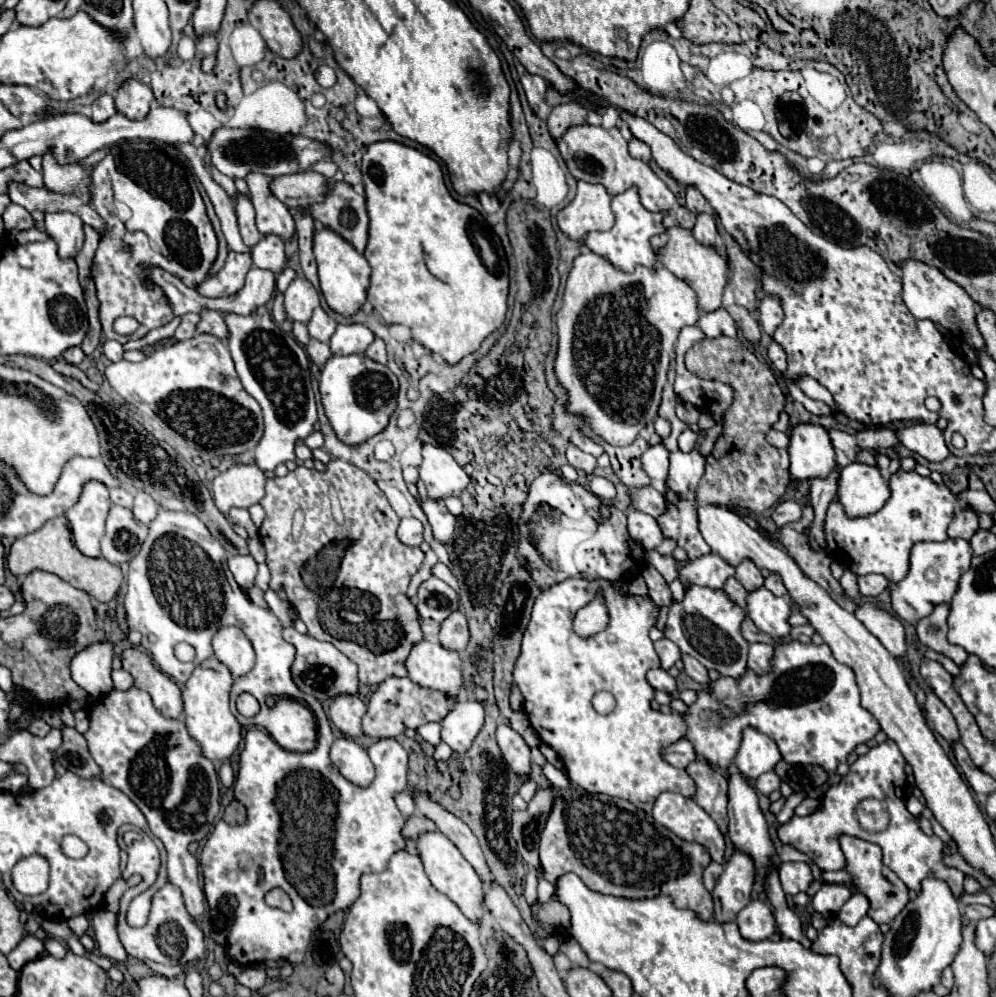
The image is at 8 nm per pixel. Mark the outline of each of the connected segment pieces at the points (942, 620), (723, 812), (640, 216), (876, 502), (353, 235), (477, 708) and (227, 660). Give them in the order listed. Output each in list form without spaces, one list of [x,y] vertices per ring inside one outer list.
[[[939,604],[929,616],[917,622],[917,636],[921,644],[925,644],[927,648],[945,654],[955,664],[965,664],[967,652],[961,646],[949,644],[947,640],[947,616],[949,616],[949,606]]]
[[[695,760],[685,768],[685,772],[695,782],[693,800],[699,804],[719,826],[719,830],[727,832],[727,778],[717,772],[711,764]]]
[[[629,188],[627,192],[619,194],[613,198],[611,202],[611,208],[613,208],[613,214],[615,214],[615,224],[611,230],[607,232],[591,232],[587,238],[585,238],[585,246],[595,252],[597,256],[609,260],[615,268],[621,268],[623,272],[633,272],[635,266],[643,264],[643,266],[657,266],[659,262],[655,260],[653,256],[653,250],[651,250],[651,244],[649,244],[649,238],[655,236],[655,234],[661,234],[665,232],[665,228],[661,226],[661,220],[667,212],[649,212],[643,208],[643,204],[639,202],[639,194],[637,194],[637,188]]]
[[[853,462],[841,468],[835,500],[845,508],[849,518],[863,518],[881,510],[889,498],[887,480],[879,468]]]
[[[329,182],[329,192],[323,204],[301,208],[321,226],[337,232],[359,254],[367,246],[367,208],[365,196],[355,192],[347,182]]]
[[[459,700],[441,720],[441,740],[455,752],[465,754],[483,726],[483,706],[475,700]]]
[[[221,628],[213,638],[213,650],[215,658],[229,668],[235,680],[245,676],[255,664],[251,642],[239,628]]]

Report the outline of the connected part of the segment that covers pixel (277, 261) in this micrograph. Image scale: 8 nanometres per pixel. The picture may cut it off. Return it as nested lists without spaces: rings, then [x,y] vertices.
[[[263,236],[259,244],[251,250],[251,258],[257,268],[279,274],[285,264],[285,244],[277,236]]]

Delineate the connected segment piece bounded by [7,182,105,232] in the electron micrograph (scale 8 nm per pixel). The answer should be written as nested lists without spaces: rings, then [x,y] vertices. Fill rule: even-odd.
[[[11,182],[9,184],[9,198],[11,202],[27,208],[29,212],[73,212],[77,214],[85,224],[93,226],[97,232],[105,230],[105,224],[101,216],[91,208],[89,200],[75,196],[75,194],[59,194],[49,192],[47,188],[31,188],[25,184]]]

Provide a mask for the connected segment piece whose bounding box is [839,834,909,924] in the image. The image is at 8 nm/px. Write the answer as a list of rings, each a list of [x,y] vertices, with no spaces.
[[[839,836],[839,844],[841,850],[845,854],[847,866],[845,870],[851,874],[853,878],[853,888],[857,892],[861,892],[863,896],[867,896],[869,900],[869,916],[877,922],[877,924],[891,924],[897,916],[897,912],[901,912],[901,908],[905,908],[905,904],[909,902],[909,890],[907,886],[899,880],[899,876],[895,872],[891,872],[883,862],[881,862],[881,848],[877,844],[865,842],[861,838],[855,836]]]

